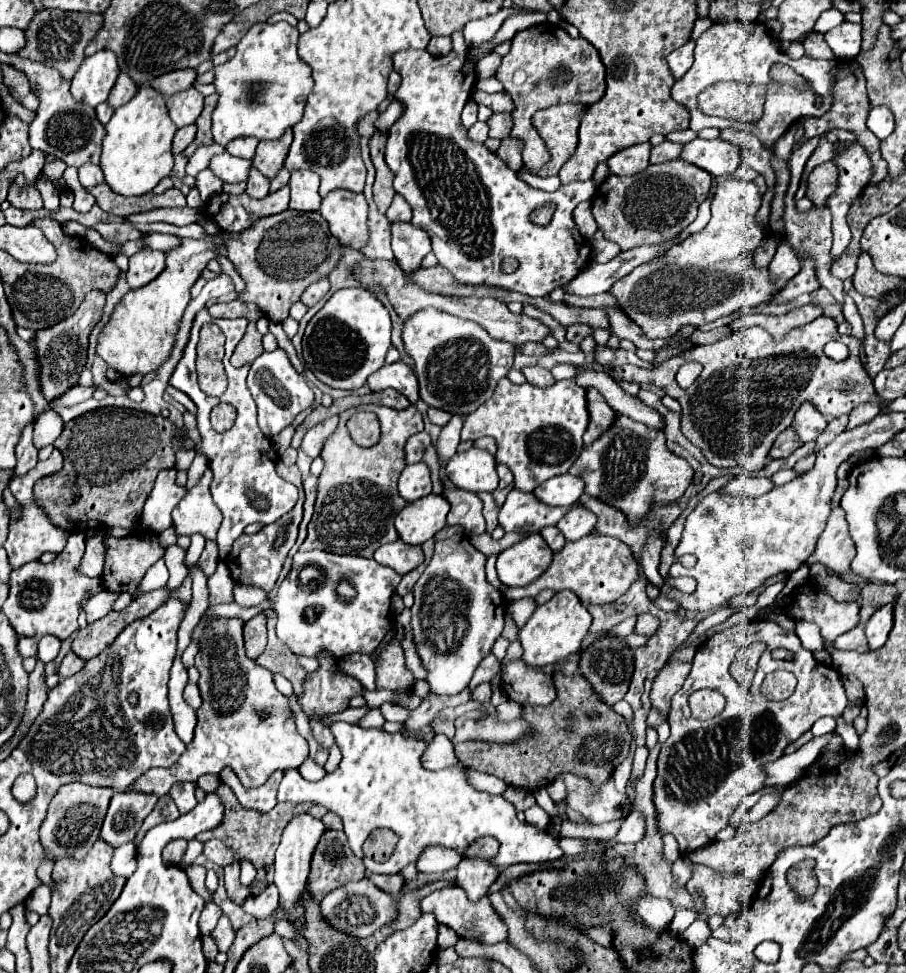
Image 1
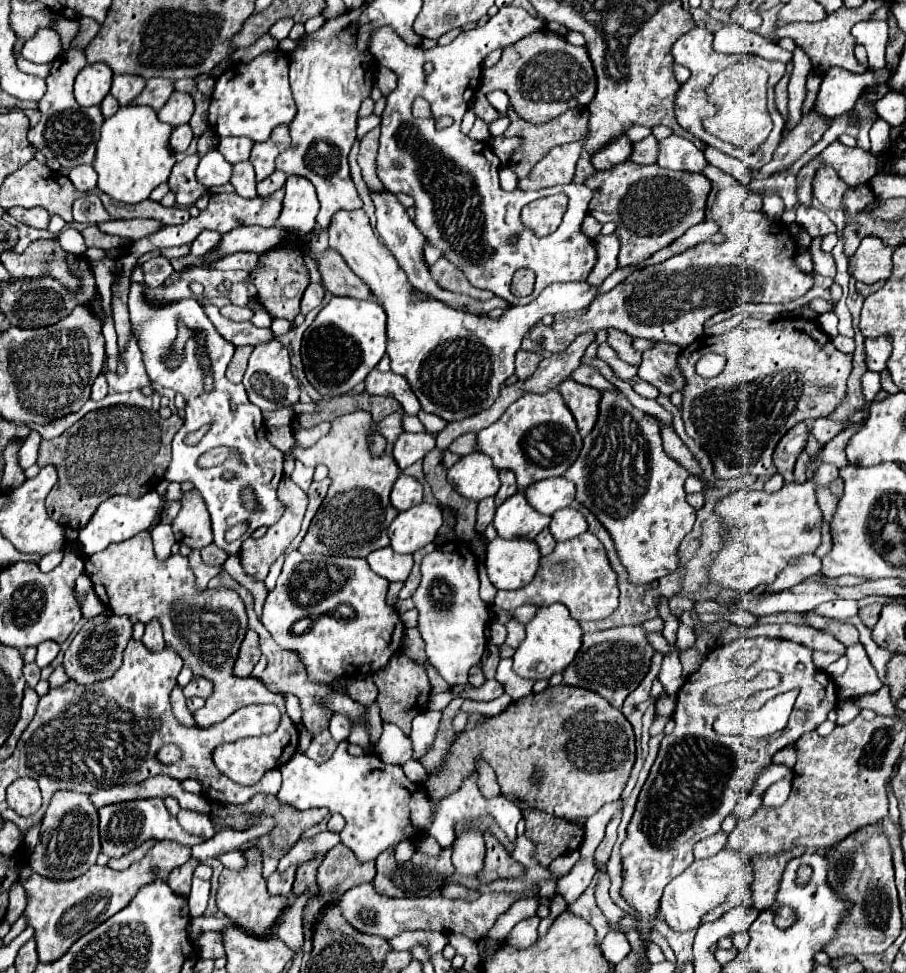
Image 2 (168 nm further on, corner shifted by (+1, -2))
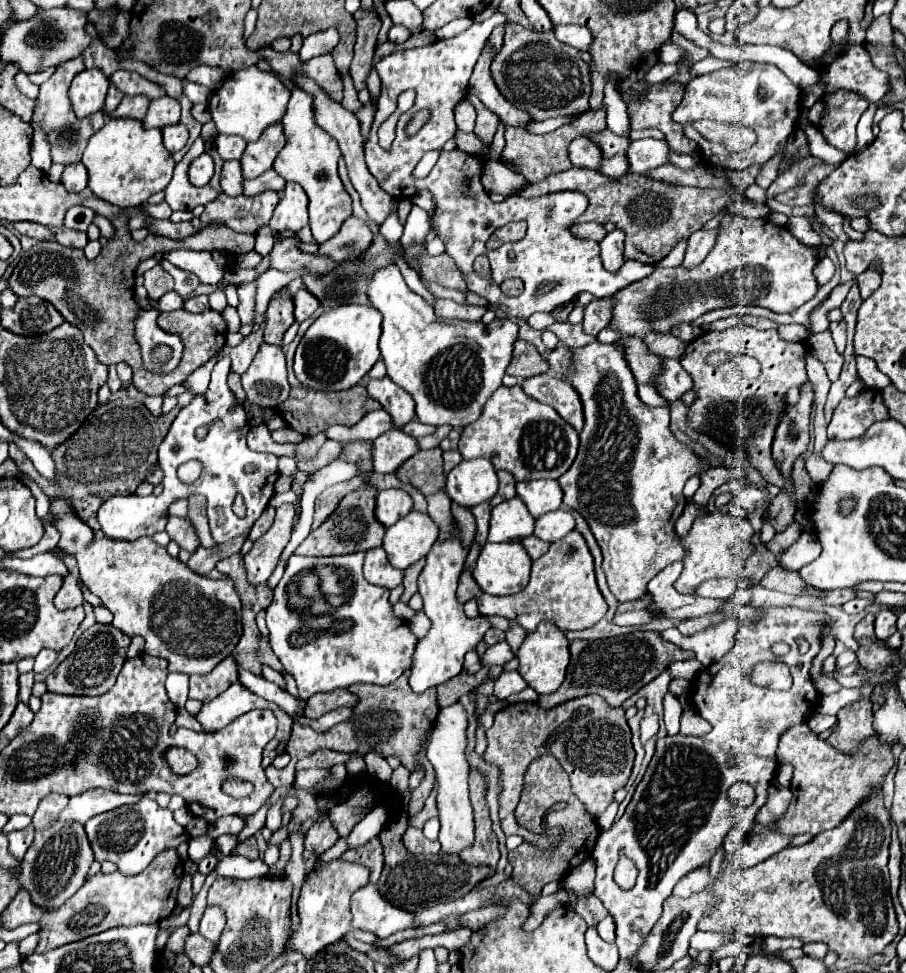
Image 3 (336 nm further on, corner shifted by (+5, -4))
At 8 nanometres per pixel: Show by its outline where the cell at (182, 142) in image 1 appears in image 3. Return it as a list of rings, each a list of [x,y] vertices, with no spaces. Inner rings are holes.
[[[176,123],[176,125],[168,125],[162,129],[162,135],[164,135],[164,145],[170,153],[174,151],[180,151],[186,141],[188,141],[188,129],[182,125],[182,123]]]

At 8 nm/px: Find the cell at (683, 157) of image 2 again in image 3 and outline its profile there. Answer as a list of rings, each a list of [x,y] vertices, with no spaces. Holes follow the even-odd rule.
[[[638,139],[632,141],[626,159],[628,159],[628,173],[644,173],[648,169],[660,167],[668,163],[668,143],[656,139]]]

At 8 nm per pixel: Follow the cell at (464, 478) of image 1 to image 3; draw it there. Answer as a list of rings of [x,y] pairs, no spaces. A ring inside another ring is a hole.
[[[488,459],[462,461],[446,475],[446,493],[462,507],[474,507],[482,501],[490,501],[496,491],[498,477]]]

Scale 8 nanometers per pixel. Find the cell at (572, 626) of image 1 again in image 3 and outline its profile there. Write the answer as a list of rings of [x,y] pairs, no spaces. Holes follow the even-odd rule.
[[[540,623],[536,627],[534,633],[526,635],[522,647],[518,649],[516,657],[520,659],[520,667],[518,673],[524,677],[524,681],[528,683],[528,687],[532,687],[538,695],[550,695],[554,691],[558,691],[558,687],[564,681],[566,675],[566,667],[570,663],[570,651],[568,651],[568,639],[566,635],[554,627],[552,623]]]

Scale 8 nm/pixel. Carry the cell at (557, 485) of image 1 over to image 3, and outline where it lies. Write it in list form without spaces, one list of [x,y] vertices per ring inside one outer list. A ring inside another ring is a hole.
[[[520,481],[516,485],[516,493],[526,503],[534,519],[556,511],[562,505],[562,489],[556,481]]]

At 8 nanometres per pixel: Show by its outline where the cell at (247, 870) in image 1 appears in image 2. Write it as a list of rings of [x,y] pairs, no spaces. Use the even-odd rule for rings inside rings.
[[[240,851],[222,853],[222,855],[218,855],[218,859],[220,859],[222,865],[228,867],[228,869],[244,869],[244,867],[246,867],[246,857],[244,857]]]

